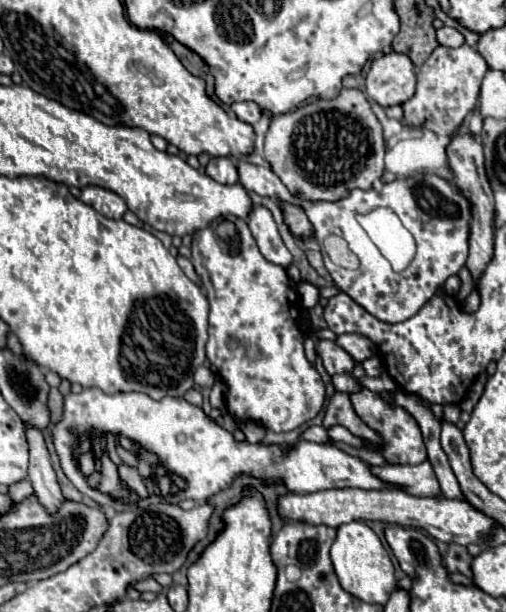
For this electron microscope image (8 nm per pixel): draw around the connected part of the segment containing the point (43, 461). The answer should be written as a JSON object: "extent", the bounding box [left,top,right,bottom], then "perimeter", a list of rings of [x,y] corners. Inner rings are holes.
{"extent":[24,422,64,512],"perimeter":[[[24,422],[24,434],[26,434],[26,442],[28,442],[28,452],[30,452],[28,478],[32,482],[32,488],[38,496],[40,504],[48,512],[56,512],[56,508],[58,508],[58,504],[62,504],[64,496],[56,482],[56,474],[50,464],[50,456],[48,456],[46,444],[44,444],[42,430]]]}

